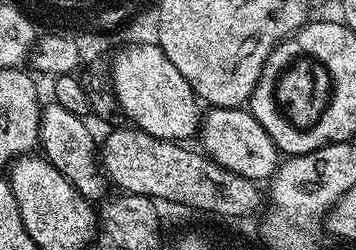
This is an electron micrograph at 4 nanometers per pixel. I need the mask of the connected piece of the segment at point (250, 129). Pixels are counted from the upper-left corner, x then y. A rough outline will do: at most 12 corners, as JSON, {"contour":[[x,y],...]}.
{"contour":[[247,107],[203,113],[199,147],[247,180],[282,163]]}

